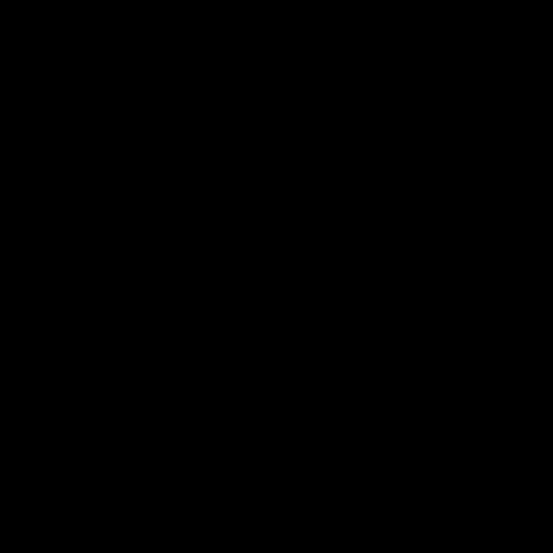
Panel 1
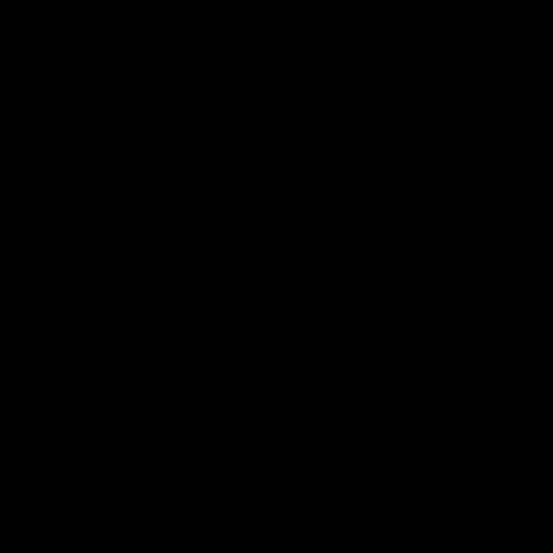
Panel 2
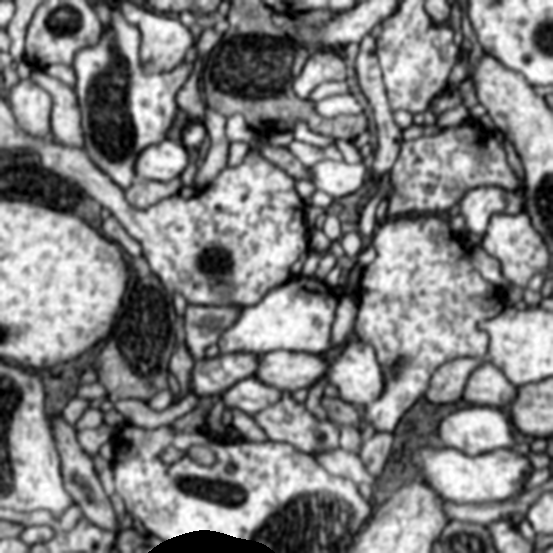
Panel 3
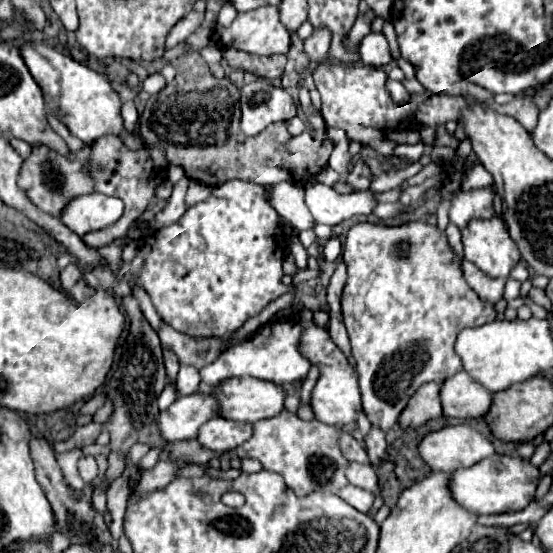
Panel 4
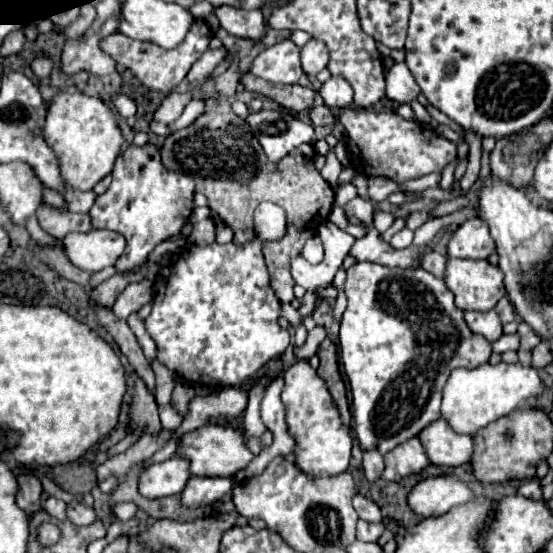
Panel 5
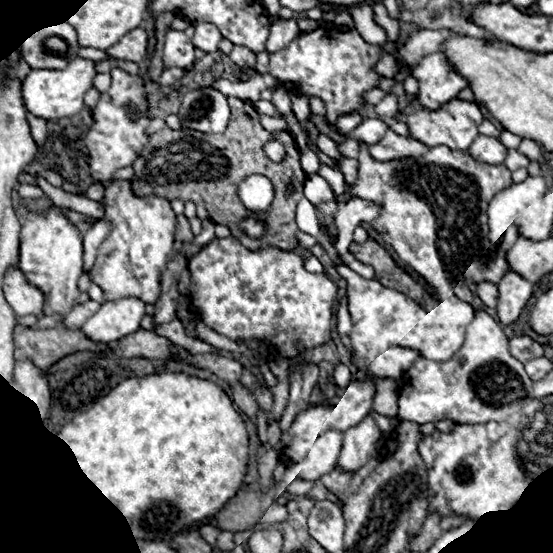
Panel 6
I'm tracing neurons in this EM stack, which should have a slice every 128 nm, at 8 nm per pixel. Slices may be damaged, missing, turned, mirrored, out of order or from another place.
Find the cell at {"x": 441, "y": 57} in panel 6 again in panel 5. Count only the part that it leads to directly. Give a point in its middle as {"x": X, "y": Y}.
{"x": 472, "y": 240}

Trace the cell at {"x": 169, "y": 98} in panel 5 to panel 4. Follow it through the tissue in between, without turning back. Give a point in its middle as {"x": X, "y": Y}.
{"x": 156, "y": 82}

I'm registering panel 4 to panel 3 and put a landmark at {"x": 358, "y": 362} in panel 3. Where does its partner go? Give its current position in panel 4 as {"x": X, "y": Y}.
{"x": 346, "y": 385}

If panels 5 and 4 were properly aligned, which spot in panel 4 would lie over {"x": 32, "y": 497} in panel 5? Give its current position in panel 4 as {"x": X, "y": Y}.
{"x": 37, "y": 444}

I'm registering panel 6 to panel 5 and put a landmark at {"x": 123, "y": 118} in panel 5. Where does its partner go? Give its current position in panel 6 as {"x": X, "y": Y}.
{"x": 73, "y": 189}

